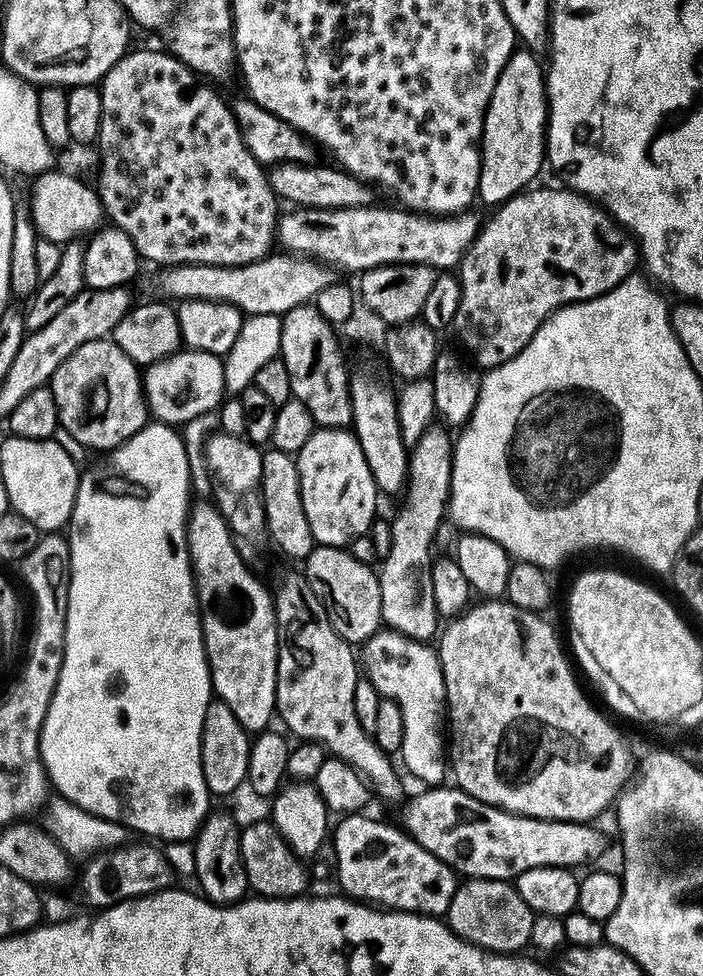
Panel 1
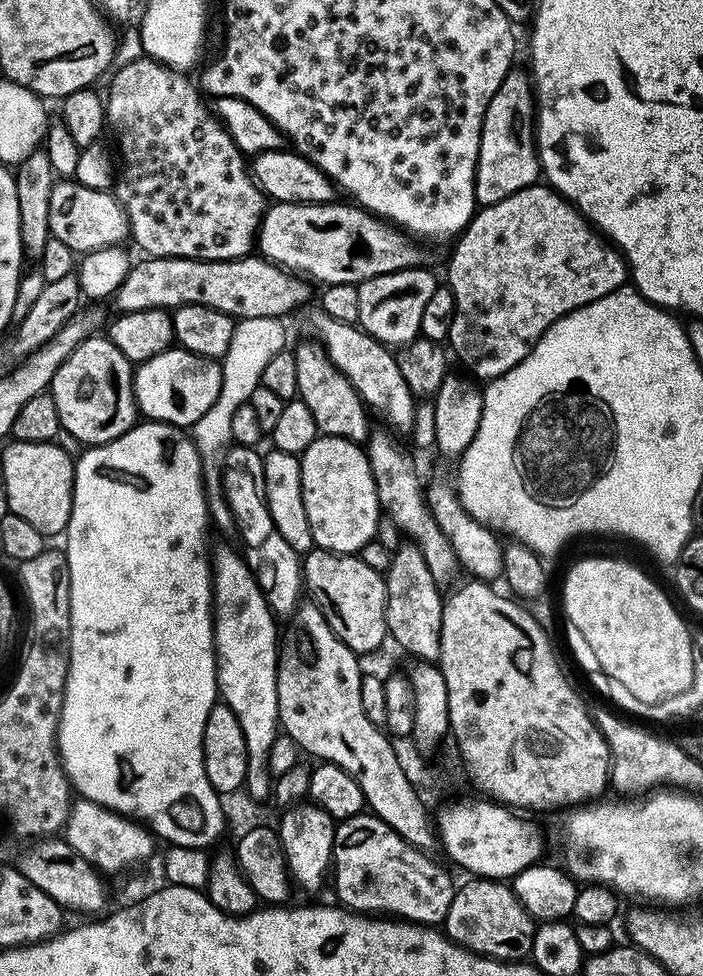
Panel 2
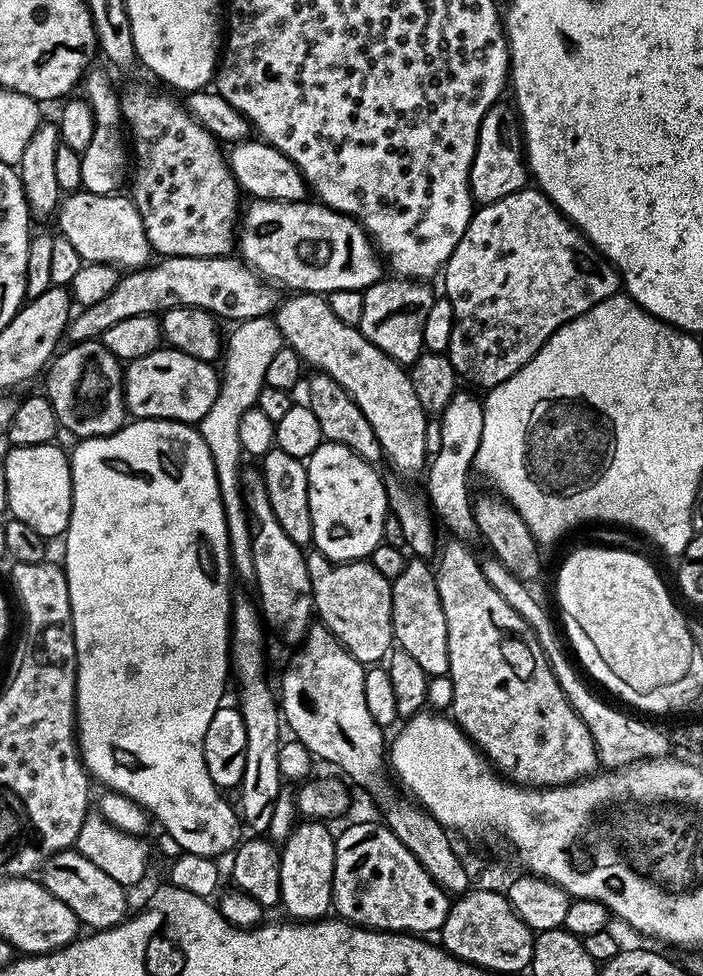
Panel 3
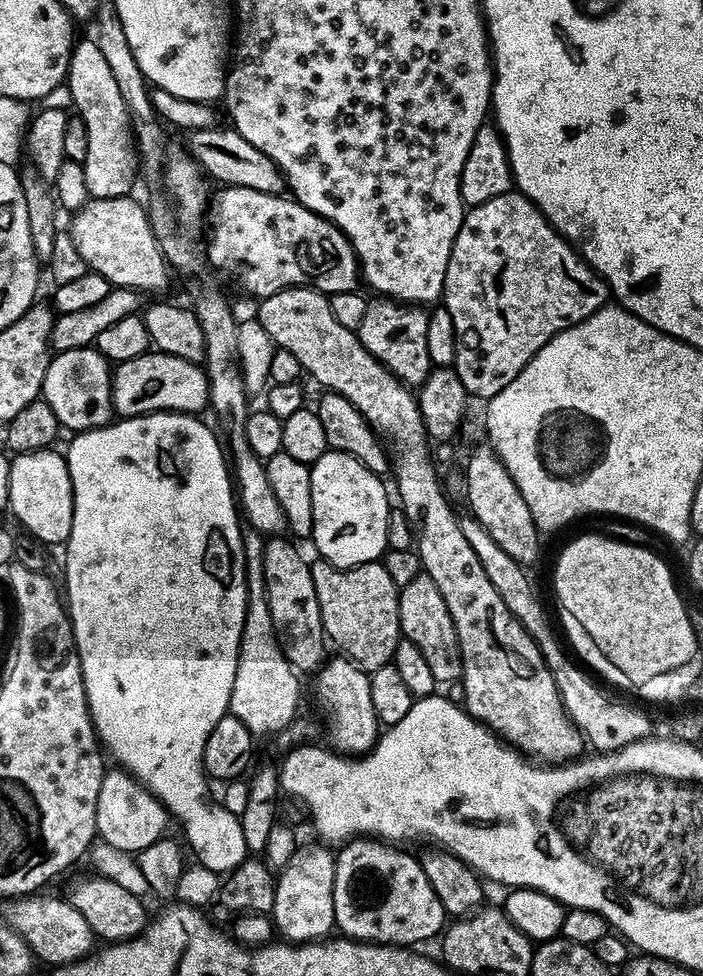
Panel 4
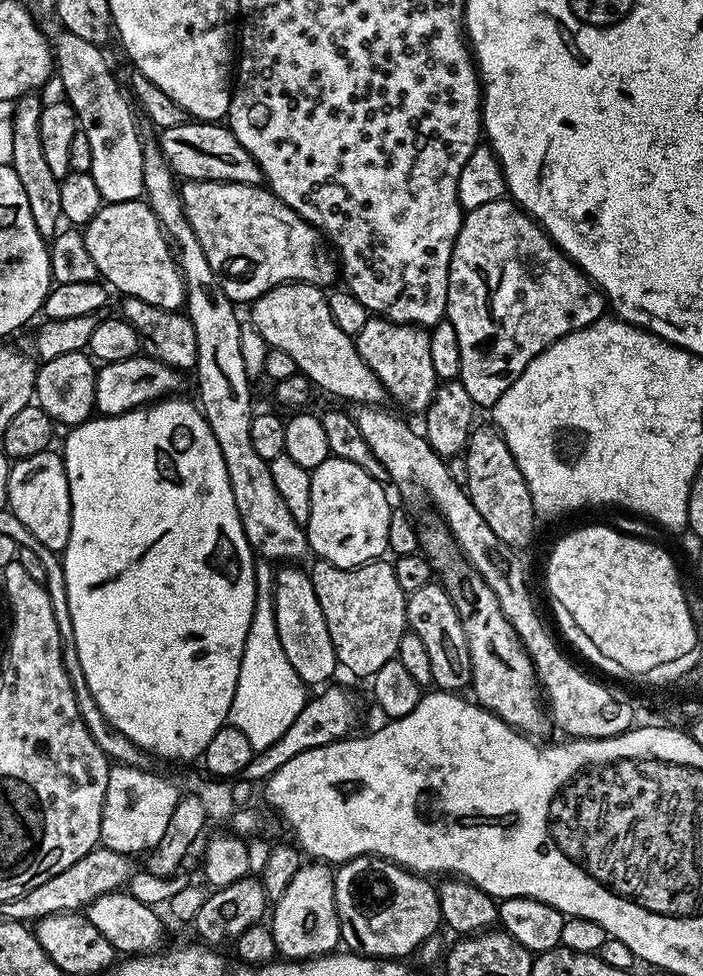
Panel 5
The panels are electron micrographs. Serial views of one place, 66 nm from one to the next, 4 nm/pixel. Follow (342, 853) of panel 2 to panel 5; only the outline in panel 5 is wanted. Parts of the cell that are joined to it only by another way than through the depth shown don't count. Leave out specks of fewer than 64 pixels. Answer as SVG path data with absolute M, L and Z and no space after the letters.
M359 856L339 865L334 875L334 898L340 923L340 938L343 947L361 956L374 956L377 960L408 958L417 951L425 940L437 935L441 927L440 907L435 887L425 877L409 872L401 864L391 864L381 856Z

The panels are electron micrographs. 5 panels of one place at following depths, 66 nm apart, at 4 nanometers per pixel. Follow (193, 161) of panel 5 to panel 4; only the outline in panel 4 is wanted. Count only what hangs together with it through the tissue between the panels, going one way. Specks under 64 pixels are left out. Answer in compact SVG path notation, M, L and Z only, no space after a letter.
M217 126L198 130L191 133L187 139L187 151L200 163L200 167L213 181L221 180L219 183L224 186L277 194L285 191L284 175L281 174L278 165L270 158L266 158L266 154L262 154L258 146L250 146L250 142L246 142L246 138L242 138L242 134L238 134L235 128Z

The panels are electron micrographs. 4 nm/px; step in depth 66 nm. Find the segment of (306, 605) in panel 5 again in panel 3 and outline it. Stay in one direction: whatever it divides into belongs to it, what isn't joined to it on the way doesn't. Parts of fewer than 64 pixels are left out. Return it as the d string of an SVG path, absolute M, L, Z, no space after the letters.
M265 515L257 523L252 537L254 558L254 588L258 590L258 606L267 627L291 646L303 643L315 613L313 592L310 586L309 566L305 551L287 537L278 520Z

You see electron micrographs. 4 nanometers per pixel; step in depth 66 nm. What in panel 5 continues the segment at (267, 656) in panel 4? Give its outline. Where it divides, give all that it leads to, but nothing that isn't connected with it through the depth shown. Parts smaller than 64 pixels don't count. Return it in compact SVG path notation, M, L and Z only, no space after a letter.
M257 561L255 566L255 606L246 634L238 682L231 699L227 725L241 730L257 753L268 749L290 728L308 699L307 685L299 678L286 657L276 630L273 608L275 569L269 561Z

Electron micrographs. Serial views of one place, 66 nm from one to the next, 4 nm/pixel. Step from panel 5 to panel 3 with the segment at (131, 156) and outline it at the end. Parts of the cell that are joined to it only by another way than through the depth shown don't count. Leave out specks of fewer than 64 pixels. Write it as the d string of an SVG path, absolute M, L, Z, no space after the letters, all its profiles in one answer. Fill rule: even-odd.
M93 67L85 73L82 81L84 98L88 101L91 109L94 110L95 128L94 135L86 150L81 153L82 162L82 184L81 187L90 193L106 193L113 195L119 191L120 184L125 183L129 163L128 144L123 132L124 123L120 108L120 96L115 92L109 76L100 68ZM124 135L124 138L122 136ZM128 155L128 158L126 156Z

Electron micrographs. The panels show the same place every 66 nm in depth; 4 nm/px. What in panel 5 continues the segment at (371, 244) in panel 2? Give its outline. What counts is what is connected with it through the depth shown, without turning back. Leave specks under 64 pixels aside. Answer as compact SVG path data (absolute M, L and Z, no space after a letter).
M190 180L181 183L178 191L186 218L202 246L202 254L206 254L210 270L214 270L222 290L226 290L226 298L230 298L233 304L251 305L253 300L274 290L279 284L332 286L328 284L335 280L337 283L338 264L325 237L297 212L290 210L290 206L281 202L267 187L260 184L235 184L225 180Z

